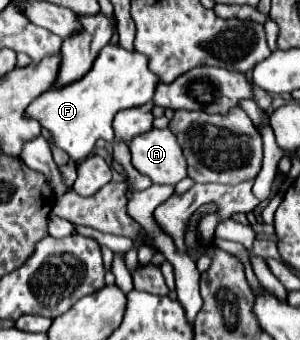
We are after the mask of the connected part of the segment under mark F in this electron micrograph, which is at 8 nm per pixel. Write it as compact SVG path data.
M106 45L96 57L92 69L80 81L42 93L26 109L26 117L36 119L50 133L54 147L66 151L72 163L80 163L92 153L98 139L112 143L114 115L122 109L150 103L156 85L158 77L148 71L148 61L144 55Z

